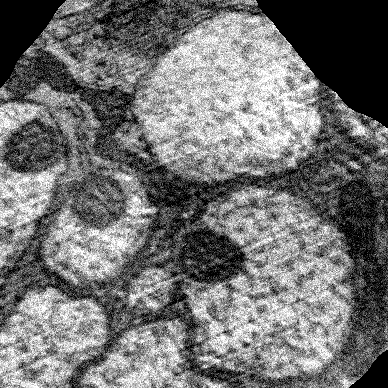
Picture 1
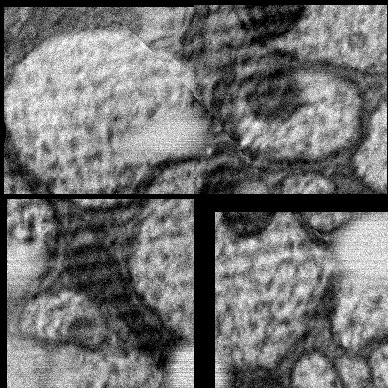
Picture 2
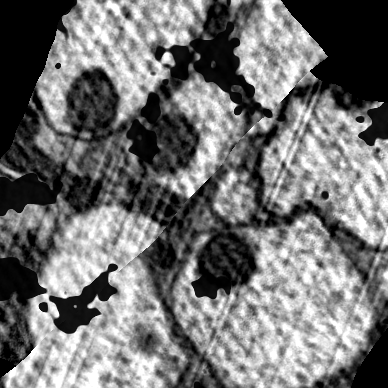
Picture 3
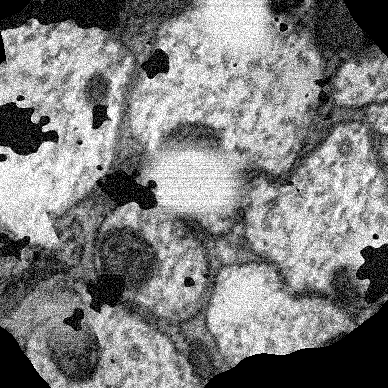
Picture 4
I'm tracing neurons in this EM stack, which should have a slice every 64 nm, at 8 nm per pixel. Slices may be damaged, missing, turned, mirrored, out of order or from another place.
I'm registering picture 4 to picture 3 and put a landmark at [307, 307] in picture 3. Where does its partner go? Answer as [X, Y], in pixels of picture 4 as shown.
[260, 82]

